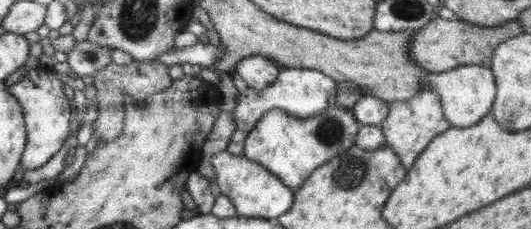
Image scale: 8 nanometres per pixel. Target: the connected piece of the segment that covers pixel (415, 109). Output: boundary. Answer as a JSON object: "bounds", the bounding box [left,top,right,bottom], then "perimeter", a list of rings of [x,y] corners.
{"bounds":[379,86,451,171],"perimeter":[[[427,86],[408,101],[389,103],[388,115],[379,126],[384,134],[383,147],[394,150],[406,171],[422,151],[426,150],[430,141],[451,128],[450,122],[444,117],[440,96]]]}

